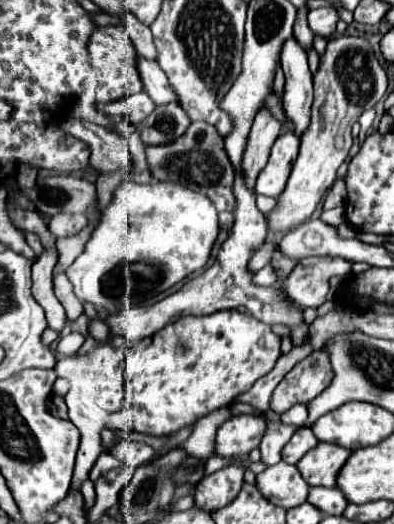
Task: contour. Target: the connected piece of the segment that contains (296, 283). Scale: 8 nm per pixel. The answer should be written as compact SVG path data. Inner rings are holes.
M331 256L303 258L293 272L283 280L283 290L301 306L321 306L329 292L329 280L335 274L347 274L351 262Z

